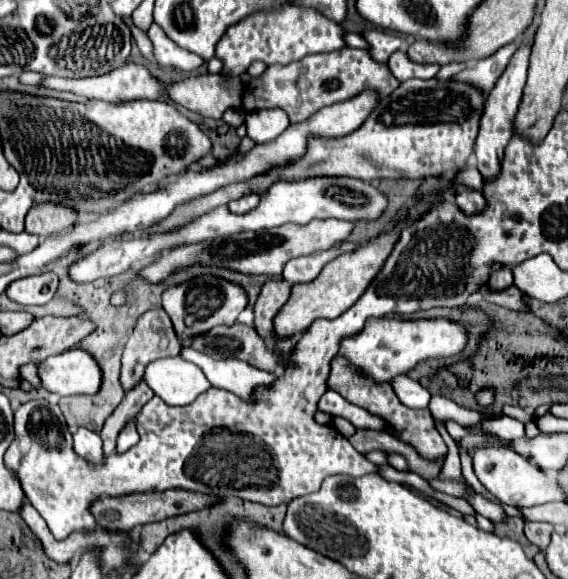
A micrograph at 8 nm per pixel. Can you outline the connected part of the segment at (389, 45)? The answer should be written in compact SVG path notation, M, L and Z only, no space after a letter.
M362 31L362 37L368 41L368 53L372 55L372 59L376 59L378 63L388 63L388 57L402 49L404 39L398 35L390 35L384 31Z

